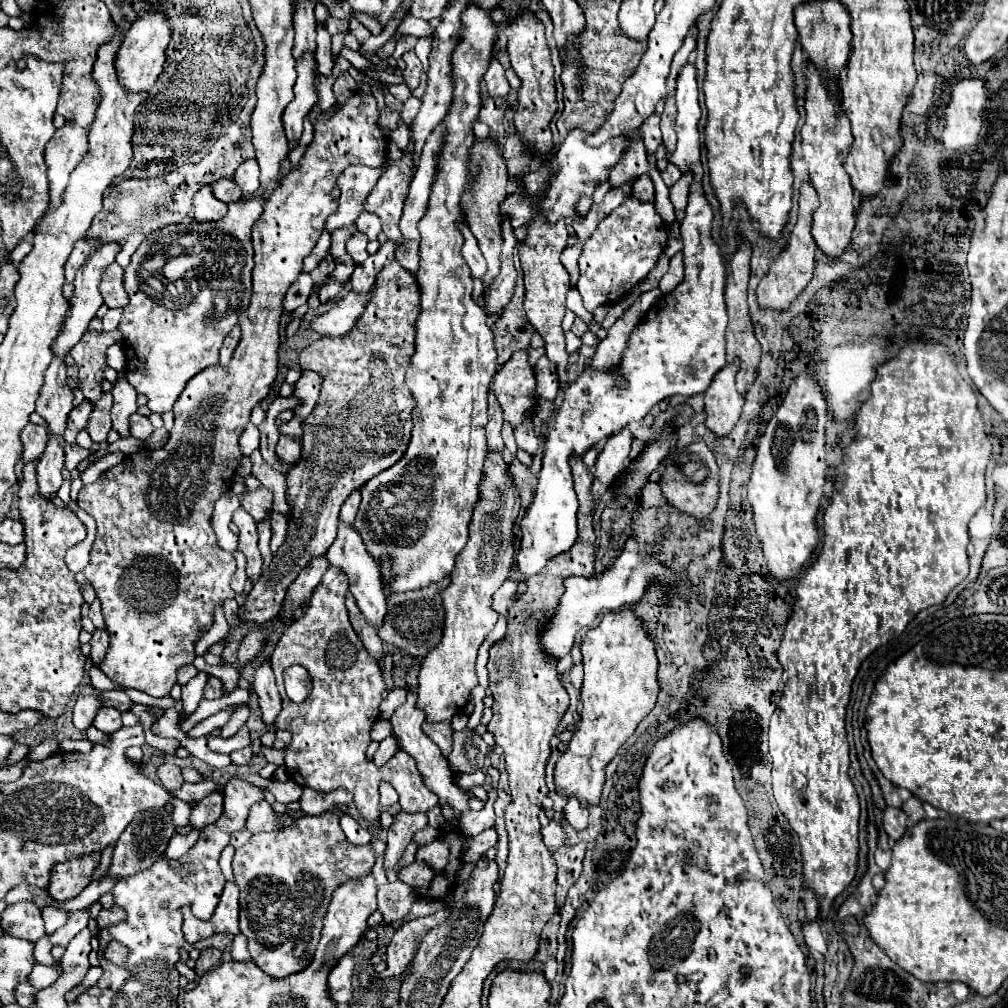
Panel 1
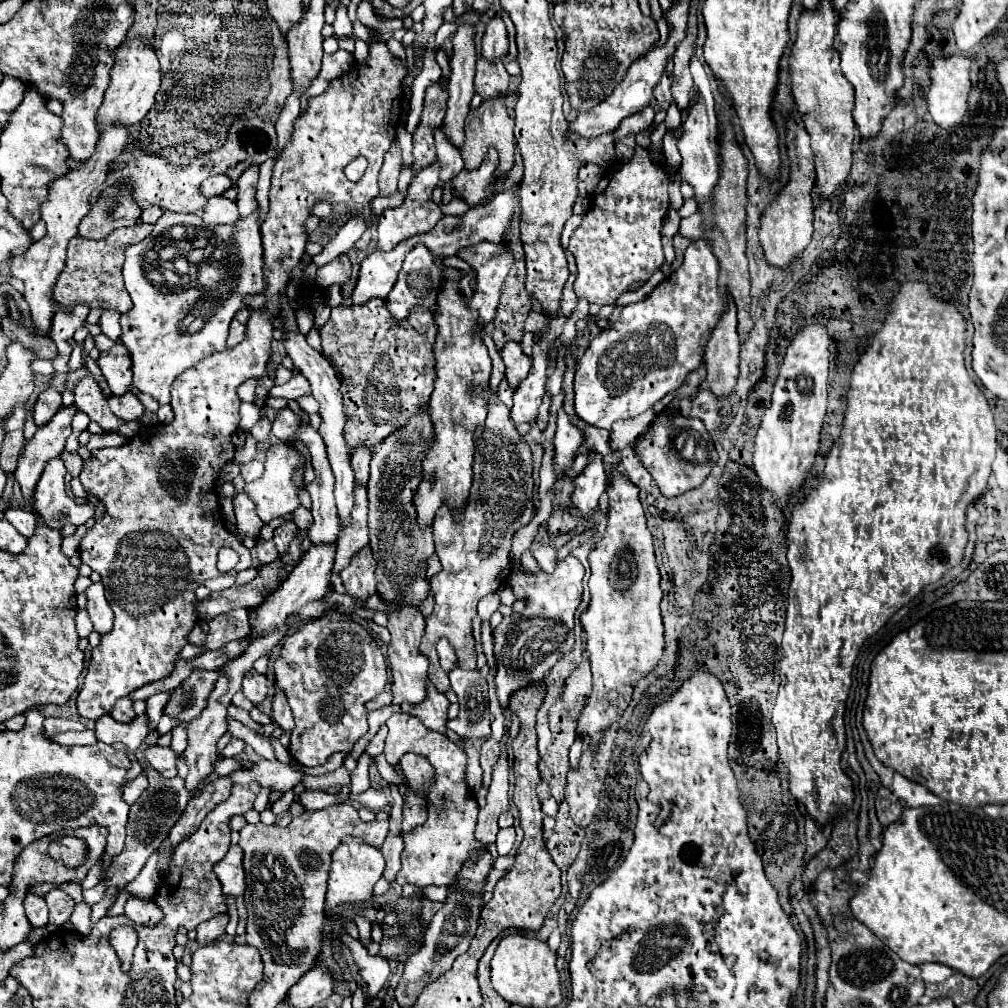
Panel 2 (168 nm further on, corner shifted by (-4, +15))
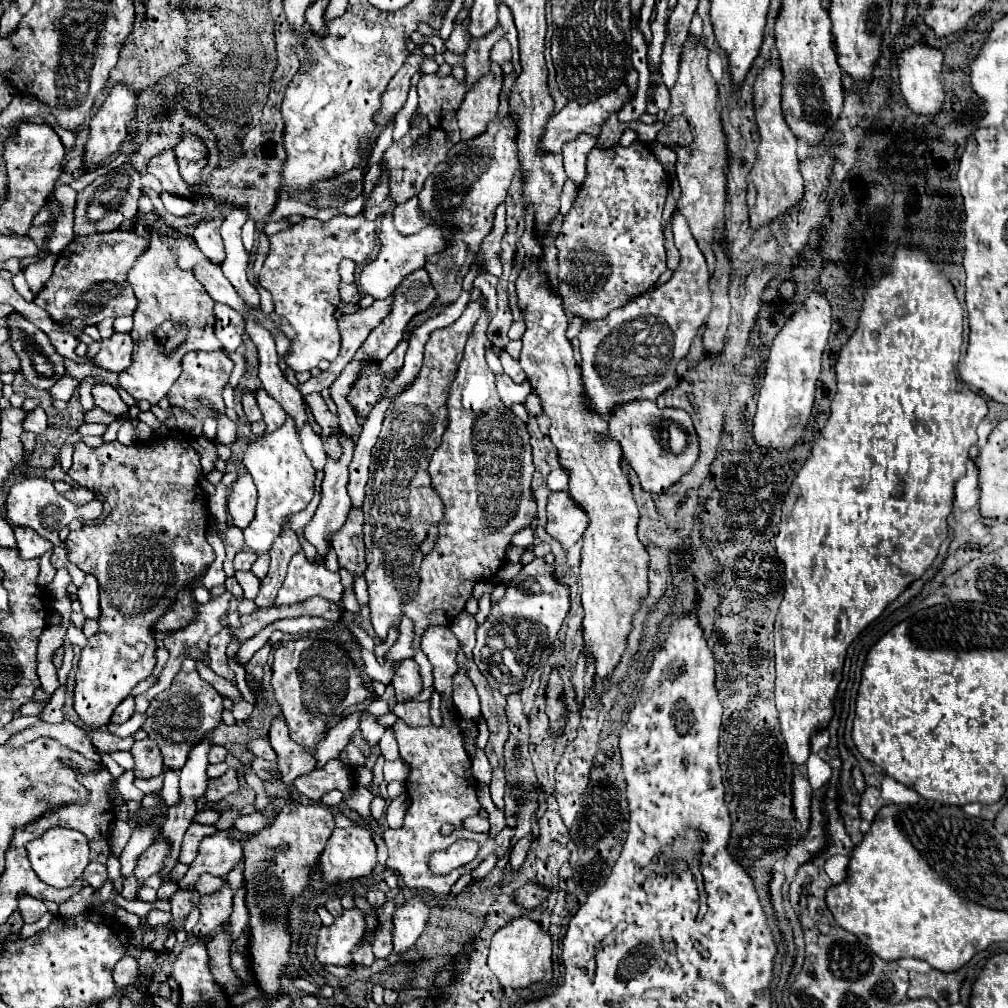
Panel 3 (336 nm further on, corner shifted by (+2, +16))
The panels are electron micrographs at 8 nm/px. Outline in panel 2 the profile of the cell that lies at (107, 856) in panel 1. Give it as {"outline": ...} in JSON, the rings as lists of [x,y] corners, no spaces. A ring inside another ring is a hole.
{"outline":[[[65,883],[63,885],[60,885],[59,888],[65,891],[65,893],[69,894],[73,898],[75,903],[83,901],[82,887],[80,883]]]}

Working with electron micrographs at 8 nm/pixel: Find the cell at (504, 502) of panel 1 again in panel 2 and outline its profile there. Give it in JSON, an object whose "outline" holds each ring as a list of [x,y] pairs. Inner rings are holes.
{"outline":[[[489,389],[487,419],[473,431],[475,463],[473,485],[469,489],[467,505],[461,517],[453,517],[447,503],[435,515],[433,535],[437,555],[443,563],[441,573],[431,579],[431,593],[435,599],[433,613],[425,619],[425,635],[421,639],[421,653],[429,659],[427,677],[439,691],[449,689],[449,677],[439,665],[435,643],[447,637],[459,655],[459,665],[465,669],[477,667],[477,657],[471,639],[471,619],[477,615],[477,603],[481,597],[501,589],[511,575],[511,539],[515,531],[527,525],[537,509],[533,505],[533,461],[527,441],[517,433],[515,423],[509,417],[509,409],[499,401],[497,393]]]}

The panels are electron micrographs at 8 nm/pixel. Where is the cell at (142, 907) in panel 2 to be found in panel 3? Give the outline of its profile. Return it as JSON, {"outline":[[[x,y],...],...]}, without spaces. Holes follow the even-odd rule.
{"outline":[[[151,910],[149,914],[147,914],[147,924],[149,926],[163,926],[163,924],[167,924],[167,922],[171,922],[171,912],[161,912],[161,910]]]}

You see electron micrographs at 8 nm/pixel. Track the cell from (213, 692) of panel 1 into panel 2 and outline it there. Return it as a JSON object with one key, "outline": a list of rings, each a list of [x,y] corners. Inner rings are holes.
{"outline":[[[193,669],[191,675],[171,693],[169,703],[163,713],[171,717],[175,723],[189,723],[201,715],[207,705],[207,697],[219,679],[217,671]]]}

